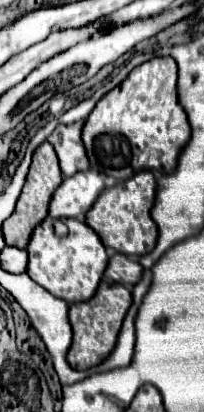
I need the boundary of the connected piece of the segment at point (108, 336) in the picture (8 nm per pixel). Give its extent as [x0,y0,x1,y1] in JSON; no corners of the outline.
[68,279,132,369]

